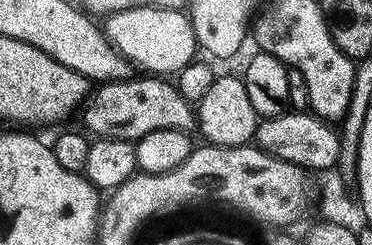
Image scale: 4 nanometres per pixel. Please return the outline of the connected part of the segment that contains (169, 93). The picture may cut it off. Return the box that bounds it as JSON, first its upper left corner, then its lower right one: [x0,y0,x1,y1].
[83,74,196,142]

